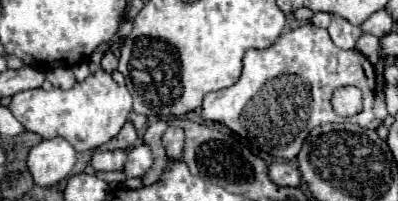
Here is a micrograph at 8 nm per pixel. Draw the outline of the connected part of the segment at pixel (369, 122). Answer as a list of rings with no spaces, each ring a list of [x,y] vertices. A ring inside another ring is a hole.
[[[306,23],[302,27],[296,27],[292,31],[282,33],[278,41],[270,49],[250,49],[244,55],[244,69],[242,77],[238,83],[232,87],[206,93],[202,107],[200,107],[200,117],[202,121],[214,121],[220,125],[226,125],[234,133],[238,133],[242,139],[250,141],[250,145],[258,151],[264,151],[268,155],[280,157],[280,159],[294,159],[308,137],[310,129],[322,123],[356,123],[366,129],[376,129],[380,121],[372,113],[372,101],[374,101],[374,83],[376,83],[376,73],[370,61],[358,53],[358,51],[344,51],[336,47],[328,35],[326,29],[316,27],[312,23]],[[338,87],[358,87],[362,89],[364,95],[364,109],[352,117],[340,117],[334,107],[332,107],[332,95]]]

